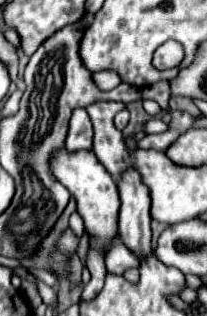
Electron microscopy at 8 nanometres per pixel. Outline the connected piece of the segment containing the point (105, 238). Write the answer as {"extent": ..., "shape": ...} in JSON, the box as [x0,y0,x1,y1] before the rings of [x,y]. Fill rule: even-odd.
{"extent":[52,150,120,300],"shape":[[[66,150],[56,152],[52,160],[52,174],[70,190],[70,194],[78,202],[78,212],[84,218],[86,232],[90,236],[90,250],[86,256],[86,266],[92,274],[92,280],[86,284],[82,292],[82,300],[94,298],[94,292],[100,292],[104,286],[104,276],[106,276],[106,266],[104,266],[104,256],[112,242],[118,236],[118,206],[120,206],[120,194],[114,178],[106,172],[106,168],[100,164],[100,160],[94,156],[94,152],[74,152],[68,154]]]}

